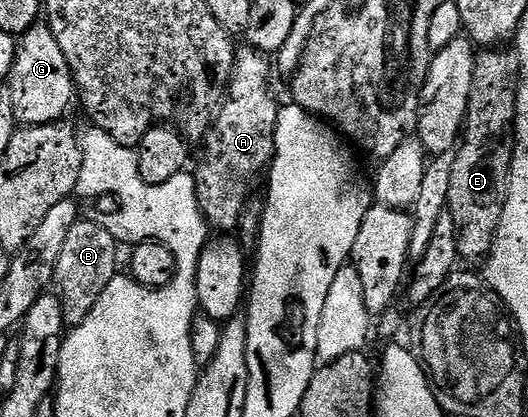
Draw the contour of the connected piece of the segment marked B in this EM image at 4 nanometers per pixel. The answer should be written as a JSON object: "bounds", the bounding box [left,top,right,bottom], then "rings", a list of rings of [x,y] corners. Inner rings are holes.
{"bounds":[53,219,119,327],"rings":[[[80,219],[74,224],[72,231],[68,231],[68,239],[64,242],[64,248],[60,250],[60,260],[56,263],[53,288],[60,299],[67,327],[84,323],[92,307],[96,307],[96,299],[104,295],[104,287],[116,280],[117,273],[114,272],[118,269],[119,242],[114,240],[105,224],[94,221]]]}

